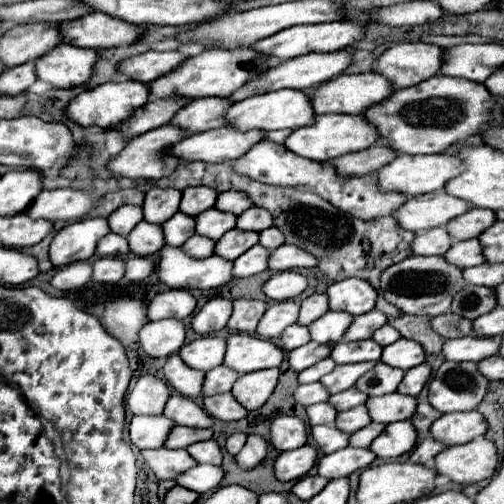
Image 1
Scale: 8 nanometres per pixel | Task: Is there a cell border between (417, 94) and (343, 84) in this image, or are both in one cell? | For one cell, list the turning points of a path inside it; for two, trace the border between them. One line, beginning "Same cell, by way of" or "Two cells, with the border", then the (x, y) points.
Two cells, with the border (363, 114), (363, 112), (366, 111), (368, 107), (371, 107), (371, 104), (376, 104), (381, 100), (387, 99), (395, 90)

